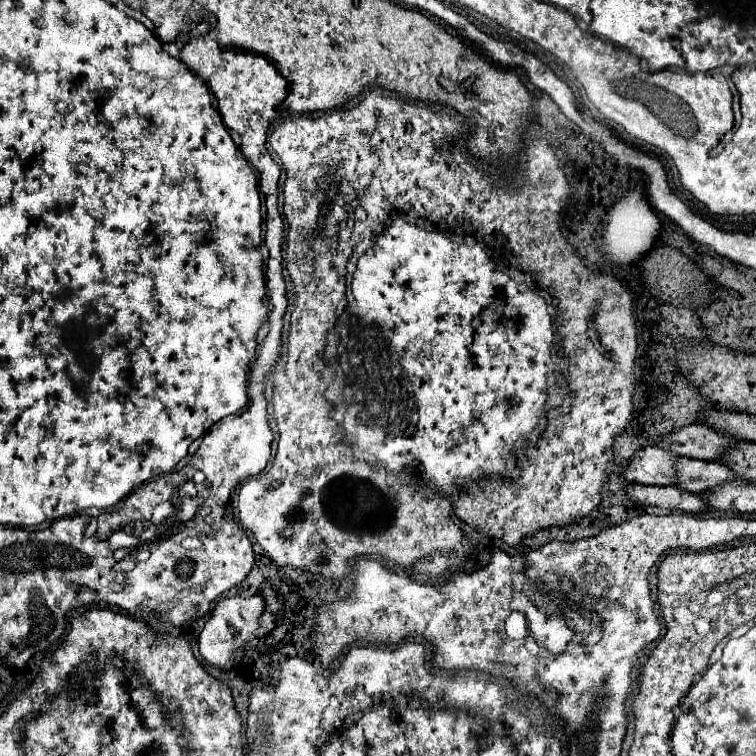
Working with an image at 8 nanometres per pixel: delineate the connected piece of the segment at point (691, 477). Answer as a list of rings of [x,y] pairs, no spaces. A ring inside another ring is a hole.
[[[679,457],[679,479],[675,485],[689,493],[703,493],[715,485],[735,481],[735,473],[717,461],[699,461]]]

